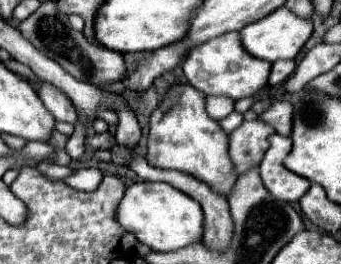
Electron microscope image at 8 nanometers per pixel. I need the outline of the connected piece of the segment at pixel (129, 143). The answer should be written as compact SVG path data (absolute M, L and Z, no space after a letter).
M125 103L125 111L115 111L115 113L119 117L119 125L117 125L117 133L115 133L115 135L119 135L117 143L133 149L141 137L141 127L137 123L137 117L127 103Z

